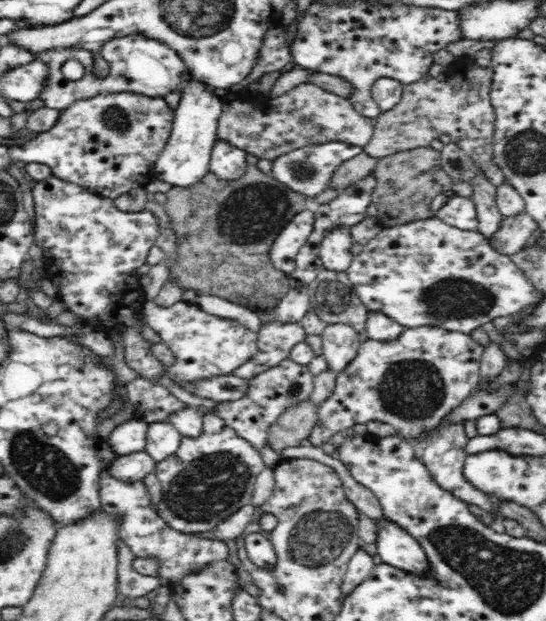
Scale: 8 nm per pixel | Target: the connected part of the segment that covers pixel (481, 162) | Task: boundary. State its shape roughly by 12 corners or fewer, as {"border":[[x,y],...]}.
{"border":[[493,69],[404,85],[375,120],[371,157],[443,134],[495,186]]}

